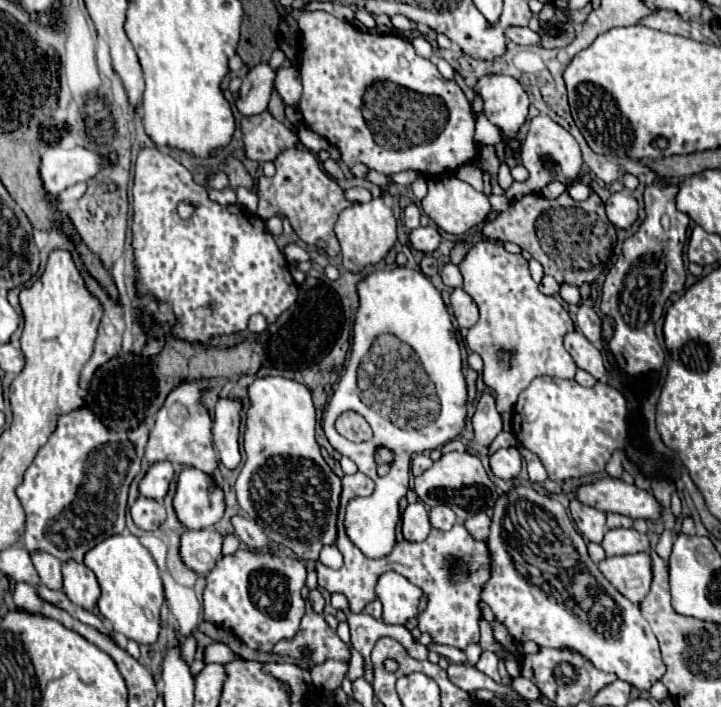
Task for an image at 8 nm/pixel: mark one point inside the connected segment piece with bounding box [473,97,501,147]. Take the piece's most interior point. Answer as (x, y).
(487, 134)

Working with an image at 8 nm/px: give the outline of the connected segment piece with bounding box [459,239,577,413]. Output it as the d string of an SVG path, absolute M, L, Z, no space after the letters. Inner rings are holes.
M483 239L467 251L465 259L459 263L459 271L465 279L463 291L469 293L479 307L479 321L477 325L469 329L467 345L471 351L475 351L483 359L483 383L495 393L495 403L499 413L513 411L513 405L519 393L535 377L541 377L541 375L565 377L565 379L575 377L577 367L571 355L563 349L563 335L575 329L573 321L557 297L549 297L539 291L537 283L531 279L531 273L523 255L511 255L505 251L501 243Z

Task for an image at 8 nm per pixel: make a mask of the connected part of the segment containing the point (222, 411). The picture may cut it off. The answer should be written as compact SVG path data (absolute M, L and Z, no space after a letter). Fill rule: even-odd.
M221 397L215 405L213 443L219 453L219 461L227 469L235 469L241 463L241 455L239 455L241 407L243 405L237 397Z

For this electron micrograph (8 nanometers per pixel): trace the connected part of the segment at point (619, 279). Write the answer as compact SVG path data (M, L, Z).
M675 183L645 187L645 219L637 233L623 243L623 253L607 273L601 295L601 313L613 317L615 333L609 349L619 367L629 375L641 375L663 367L663 349L655 337L655 323L663 315L667 299L681 291L687 279L683 267L683 245L687 239L689 215L675 205L679 187Z

